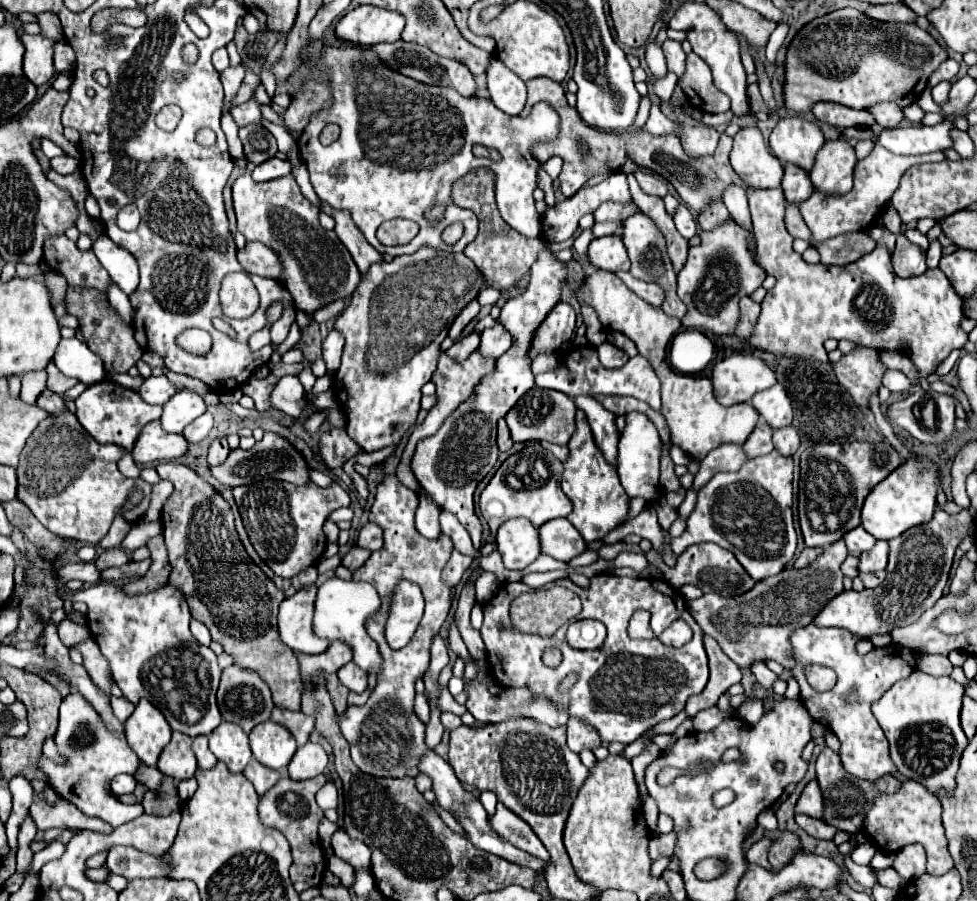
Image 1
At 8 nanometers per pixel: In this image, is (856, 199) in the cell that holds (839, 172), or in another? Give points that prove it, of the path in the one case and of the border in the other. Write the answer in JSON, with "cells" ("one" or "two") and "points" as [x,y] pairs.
{"cells":"two","points":[[815,190],[824,195],[831,196],[844,196],[846,193],[849,193],[853,187],[854,169],[859,160]]}

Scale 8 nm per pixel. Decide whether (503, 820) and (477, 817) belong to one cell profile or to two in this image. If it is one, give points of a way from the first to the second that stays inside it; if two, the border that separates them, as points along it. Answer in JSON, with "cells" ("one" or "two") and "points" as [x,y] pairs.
{"cells":"two","points":[[489,816],[492,829],[500,837],[512,843],[514,847],[518,847],[518,849],[534,857],[547,861]]}

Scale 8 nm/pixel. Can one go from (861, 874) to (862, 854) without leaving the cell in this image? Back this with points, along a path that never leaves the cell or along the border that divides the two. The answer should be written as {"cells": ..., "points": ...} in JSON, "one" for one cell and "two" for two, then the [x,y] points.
{"cells":"two","points":[[851,853],[851,857],[855,864],[870,866]]}

